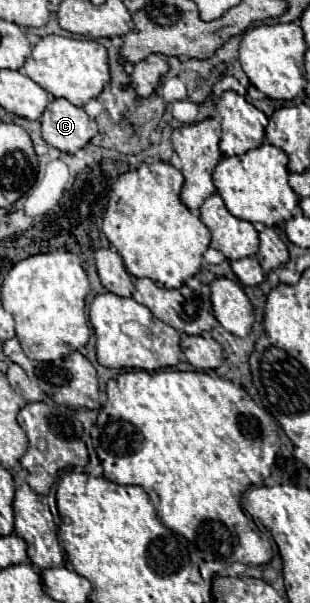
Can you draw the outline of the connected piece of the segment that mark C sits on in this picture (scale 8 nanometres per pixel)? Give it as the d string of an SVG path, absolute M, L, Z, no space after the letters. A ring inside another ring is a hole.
M54 99L40 115L42 139L64 153L76 153L96 133L92 119L82 107L72 105L66 99Z

